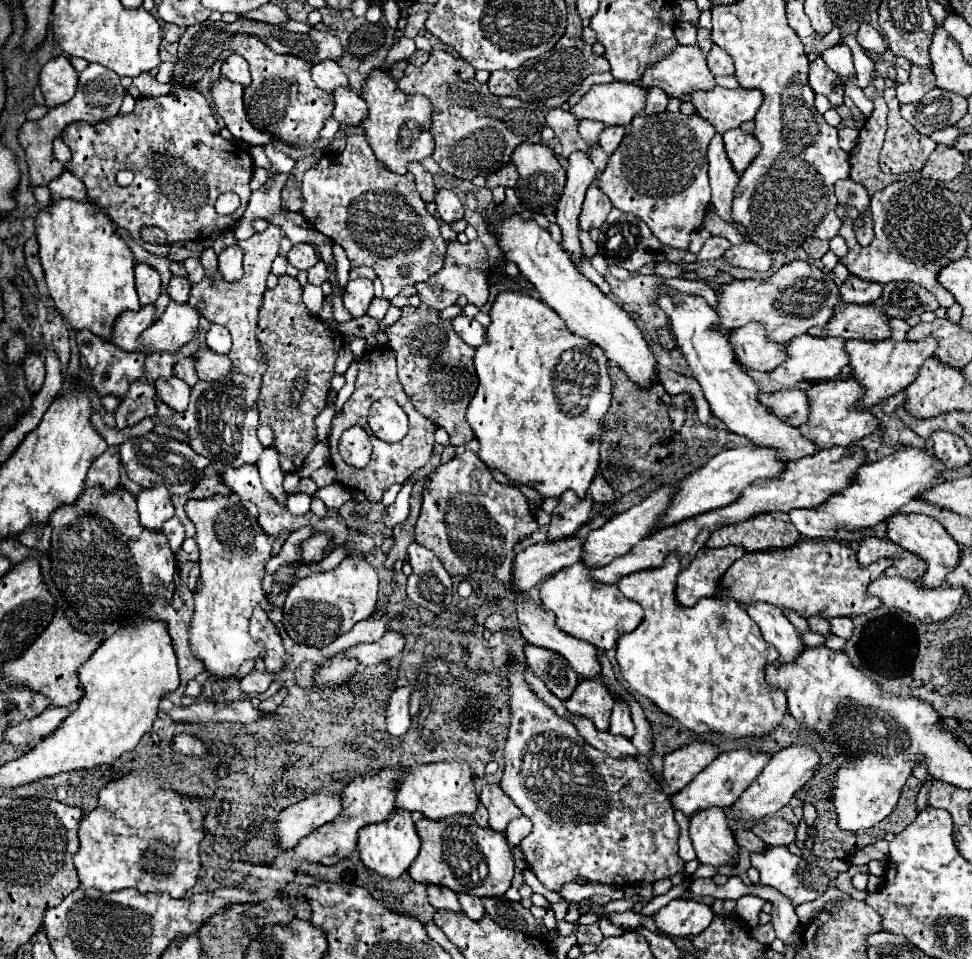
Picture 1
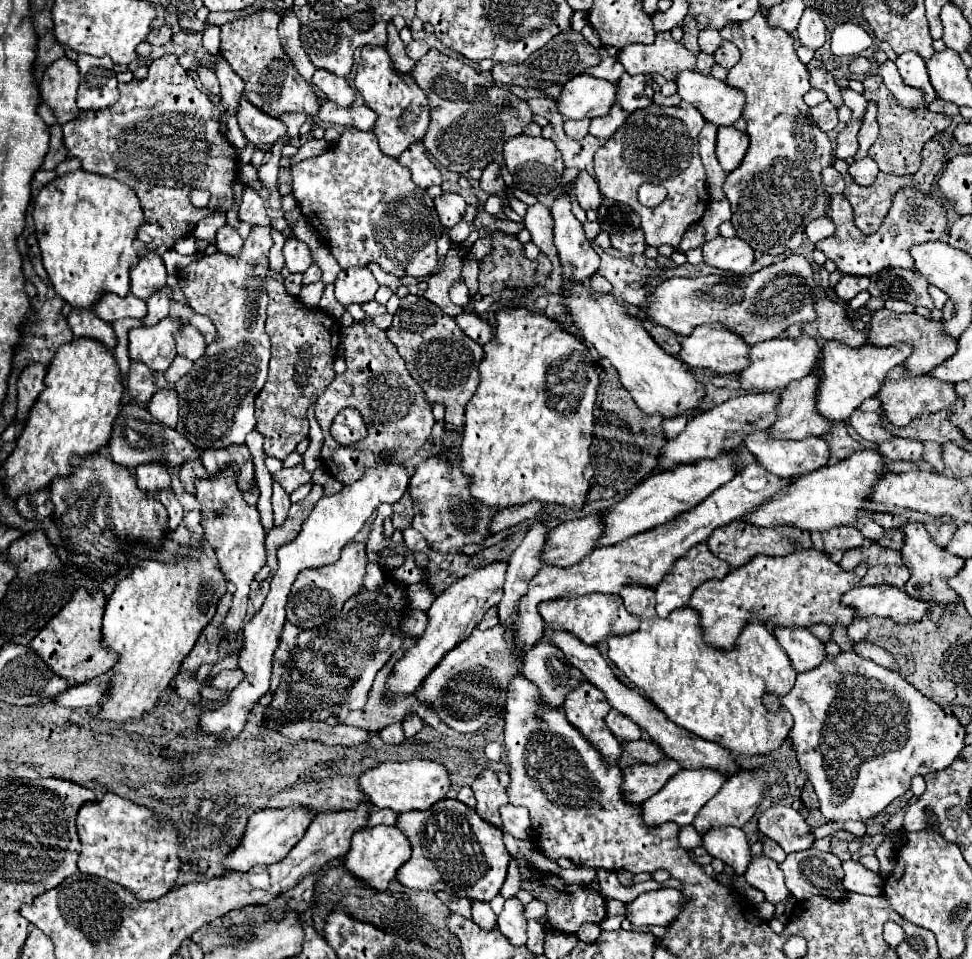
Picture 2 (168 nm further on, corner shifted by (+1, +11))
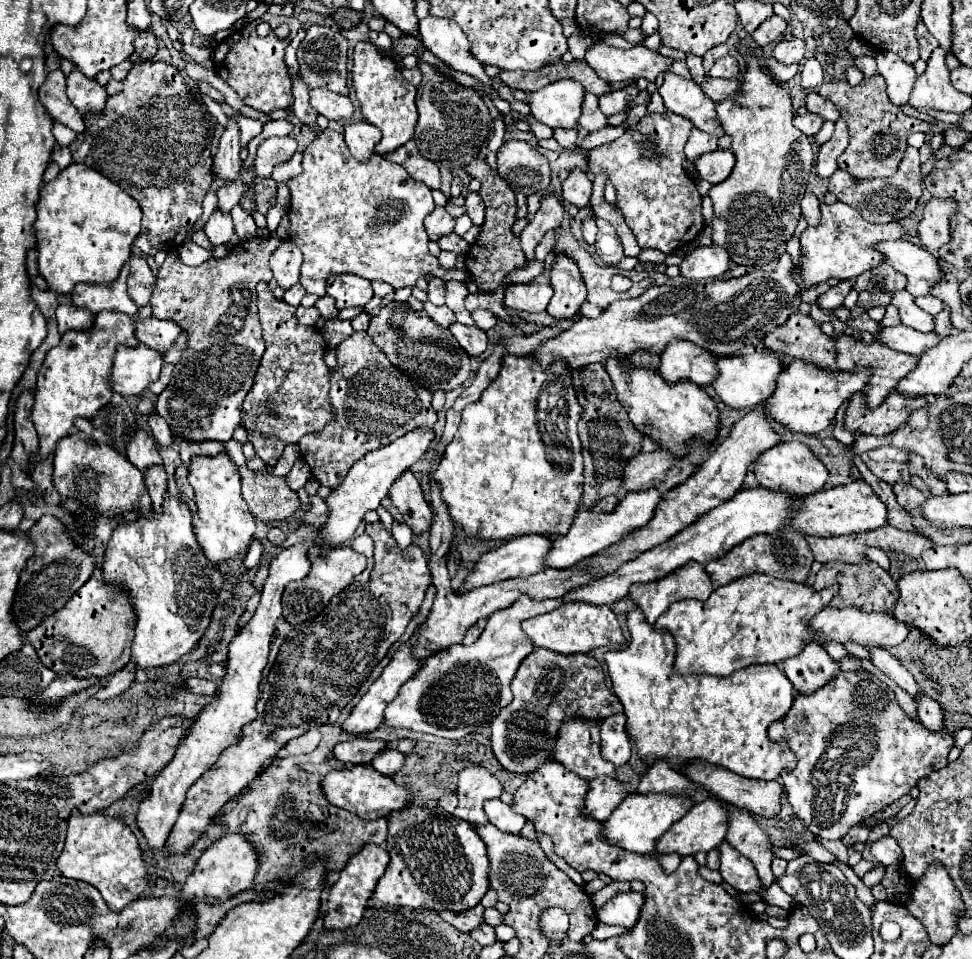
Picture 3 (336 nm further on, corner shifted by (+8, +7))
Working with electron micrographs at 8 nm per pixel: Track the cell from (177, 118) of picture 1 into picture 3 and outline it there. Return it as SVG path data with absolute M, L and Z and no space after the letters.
M164 61L136 63L124 81L124 89L108 97L104 111L86 115L84 119L86 131L80 133L70 145L72 157L74 161L86 163L106 175L140 203L144 219L142 231L138 233L134 245L150 257L154 257L158 251L178 249L186 241L188 231L200 219L202 199L212 183L210 139L214 135L216 117L210 115L210 111L202 103L198 89L188 85L182 73Z

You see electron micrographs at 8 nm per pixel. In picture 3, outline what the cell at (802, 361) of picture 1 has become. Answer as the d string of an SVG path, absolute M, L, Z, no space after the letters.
M762 351L754 355L744 357L720 357L716 361L718 377L712 381L712 387L720 401L724 401L732 409L750 409L764 401L764 397L772 395L772 389L776 387L776 377L782 371L782 363L778 361L778 355L772 351Z

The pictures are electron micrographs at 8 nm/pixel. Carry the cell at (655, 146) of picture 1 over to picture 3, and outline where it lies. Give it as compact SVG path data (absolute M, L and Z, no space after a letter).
M648 113L626 133L594 151L590 151L590 171L608 173L616 187L616 207L622 211L626 225L642 249L652 247L670 255L682 245L694 241L704 229L702 197L682 169L684 145L690 137L692 123L676 113Z

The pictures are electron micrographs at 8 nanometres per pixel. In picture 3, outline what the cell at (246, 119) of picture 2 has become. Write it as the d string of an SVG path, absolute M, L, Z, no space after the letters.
M270 137L266 139L256 153L256 177L266 179L272 177L276 165L290 161L296 153L296 141L292 137Z

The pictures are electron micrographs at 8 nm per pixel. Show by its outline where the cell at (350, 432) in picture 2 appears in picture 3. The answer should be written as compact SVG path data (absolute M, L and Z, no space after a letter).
M266 283L258 285L258 315L260 325L264 329L264 343L266 351L262 355L260 367L254 377L254 385L248 391L244 403L242 403L242 425L248 433L248 441L254 445L256 455L270 467L276 465L278 457L282 455L284 447L290 443L298 443L302 435L322 431L326 423L332 419L330 405L328 405L328 391L330 391L330 369L322 361L324 355L324 337L316 327L300 325L296 321L296 309L284 301L278 301L272 297L272 291Z

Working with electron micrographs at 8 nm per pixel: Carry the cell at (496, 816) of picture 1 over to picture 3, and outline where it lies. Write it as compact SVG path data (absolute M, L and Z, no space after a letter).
M480 765L466 767L458 775L458 807L454 809L454 815L470 825L484 825L488 823L488 817L482 809L482 803L490 797L500 797L500 793L502 785L488 769Z

